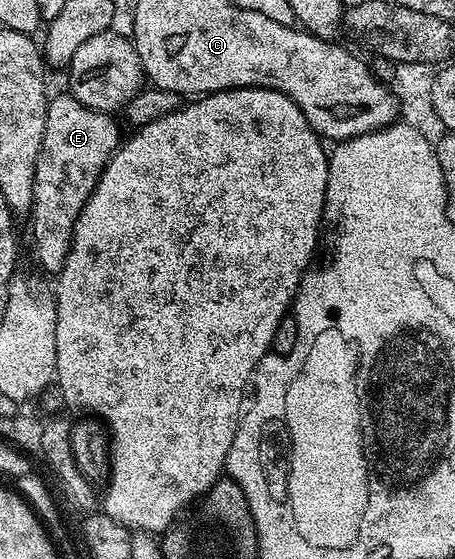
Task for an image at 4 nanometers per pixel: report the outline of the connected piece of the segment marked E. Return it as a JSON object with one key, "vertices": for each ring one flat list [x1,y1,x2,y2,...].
{"vertices":[[71,94,53,95,49,99,44,150,38,158,34,174,30,221,36,260,51,274,59,274,62,266,66,266,78,218,96,189,104,167,122,143,120,128,114,117,90,106,82,106,82,102]]}

